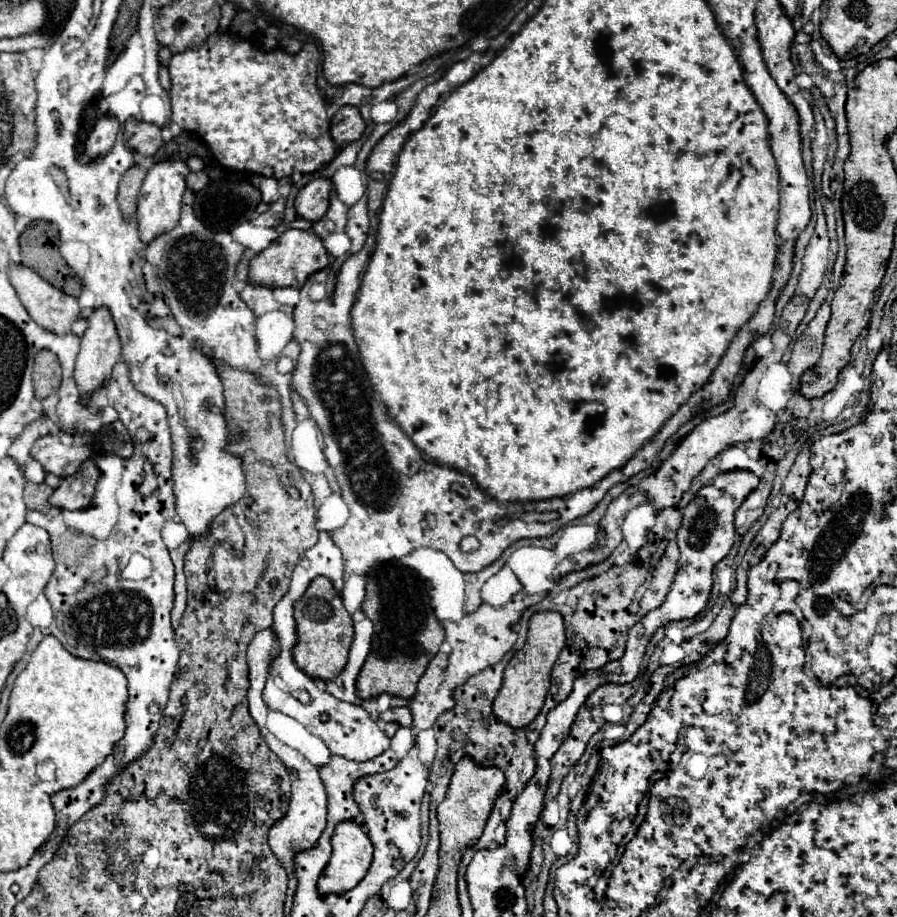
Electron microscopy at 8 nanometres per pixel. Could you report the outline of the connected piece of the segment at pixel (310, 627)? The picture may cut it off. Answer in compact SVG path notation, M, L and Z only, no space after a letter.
M318 576L316 580L312 580L304 596L294 604L294 620L296 620L298 642L292 648L292 654L296 664L310 678L322 678L322 680L336 678L348 662L348 650L352 644L354 628L352 628L352 618L346 612L340 594L334 590L328 578Z

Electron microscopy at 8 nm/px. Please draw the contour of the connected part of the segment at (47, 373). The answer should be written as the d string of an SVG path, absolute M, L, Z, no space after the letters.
M42 350L36 354L32 380L34 380L34 394L40 400L58 390L60 380L62 380L62 372L60 372L60 362L52 352Z

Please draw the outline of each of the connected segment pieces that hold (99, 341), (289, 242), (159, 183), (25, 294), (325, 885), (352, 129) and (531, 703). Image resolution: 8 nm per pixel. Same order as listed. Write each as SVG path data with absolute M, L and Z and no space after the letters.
M96 308L88 318L88 330L82 336L82 346L80 346L80 352L76 358L76 370L74 370L74 378L84 400L90 398L90 392L94 392L98 386L108 382L118 358L120 358L120 338L118 338L112 314L108 312L108 308Z
M286 230L266 250L262 250L250 260L248 278L258 286L268 288L284 288L284 286L302 288L312 272L326 266L328 266L328 252L316 234L308 230Z
M168 160L168 162L158 162L154 164L146 178L144 184L140 188L140 196L138 196L138 210L136 210L136 220L138 220L138 232L140 232L140 240L144 240L146 244L152 242L156 236L174 230L174 226L178 224L180 218L180 204L182 204L182 194L186 190L186 174L188 174L188 166L182 160Z
M10 264L8 278L10 278L14 290L18 292L18 298L22 300L28 314L32 316L32 320L36 320L36 324L40 324L44 330L56 332L60 336L70 332L70 326L78 320L78 314L80 314L80 306L78 306L78 300L74 296L68 296L62 290L54 288L42 276L38 276L32 268L22 266L22 264Z
M352 820L340 822L332 834L332 858L318 878L318 894L342 894L352 890L366 876L372 862L372 842L364 828Z
M342 106L330 118L330 136L338 146L354 142L362 136L366 124L356 106Z
M558 612L532 614L530 624L528 624L526 644L508 662L508 666L504 670L504 684L498 692L498 696L494 698L494 714L502 722L510 724L512 728L524 728L536 718L536 714L544 706L544 698L550 688L552 666L554 666L560 650L564 648L564 644L566 644L566 636L564 636L562 614L558 614Z

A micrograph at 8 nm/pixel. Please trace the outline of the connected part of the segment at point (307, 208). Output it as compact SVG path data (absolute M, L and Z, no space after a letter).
M316 178L316 180L308 182L298 192L296 202L294 202L298 216L302 216L304 220L310 220L310 222L318 222L328 210L330 190L332 190L332 182L328 178Z

